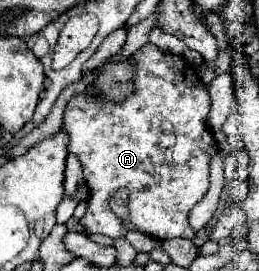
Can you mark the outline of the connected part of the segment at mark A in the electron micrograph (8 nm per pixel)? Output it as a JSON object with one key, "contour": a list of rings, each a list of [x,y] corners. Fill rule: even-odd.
{"contour":[[[146,43],[142,49],[134,53],[134,63],[136,91],[130,97],[126,97],[122,105],[112,105],[102,99],[88,99],[84,93],[72,97],[66,105],[62,129],[70,135],[68,149],[82,161],[84,181],[90,191],[90,207],[86,215],[80,219],[80,223],[86,235],[108,235],[112,239],[124,237],[126,227],[110,211],[108,199],[116,189],[128,187],[132,229],[160,241],[172,237],[194,239],[194,231],[188,225],[188,213],[206,195],[210,185],[210,159],[218,153],[218,143],[214,141],[214,135],[206,125],[206,117],[210,115],[208,89],[198,79],[196,69],[190,63],[186,63],[182,55],[164,53],[150,43]]]}

